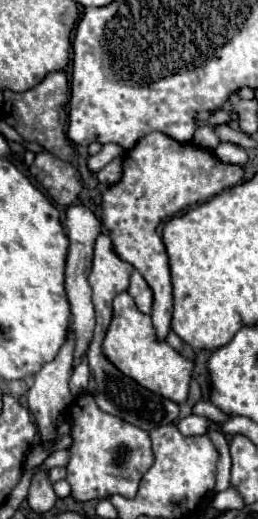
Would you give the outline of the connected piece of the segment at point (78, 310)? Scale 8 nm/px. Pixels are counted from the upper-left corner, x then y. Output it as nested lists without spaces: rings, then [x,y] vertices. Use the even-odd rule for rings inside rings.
[[[82,204],[68,208],[66,236],[70,240],[70,248],[68,248],[68,256],[66,256],[66,294],[68,294],[70,308],[72,308],[72,328],[76,332],[76,360],[74,360],[74,364],[80,362],[80,356],[86,352],[86,348],[92,340],[92,332],[94,332],[94,306],[92,306],[92,288],[88,284],[88,274],[92,268],[94,242],[100,232],[102,232],[102,224],[90,208],[86,208]]]

